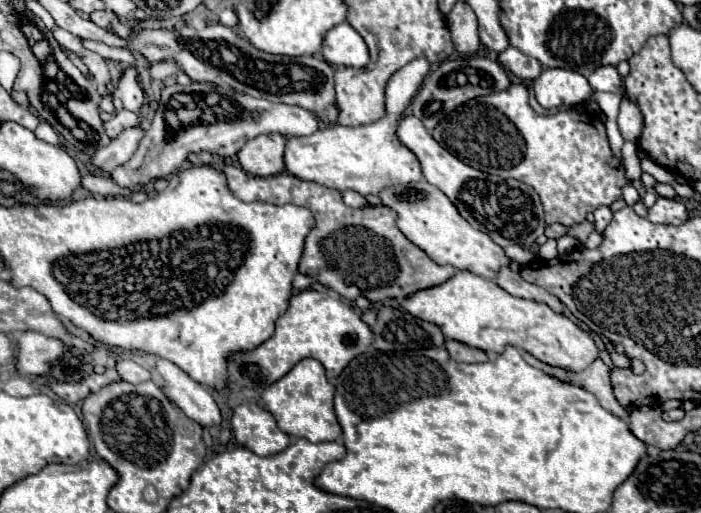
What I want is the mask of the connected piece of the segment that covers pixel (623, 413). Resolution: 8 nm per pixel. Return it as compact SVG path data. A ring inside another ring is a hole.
M521 352L521 356L525 358L527 364L531 364L533 368L539 368L543 370L547 376L553 376L561 382L567 382L567 384L575 384L579 388L585 388L587 392L595 394L597 400L601 402L603 408L607 408L611 414L619 416L621 420L627 420L629 418L629 412L615 400L613 396L613 388L611 388L611 378L609 378L609 368L597 360L593 362L587 370L579 372L579 374L573 374L573 372L565 372L563 368L553 368L553 366L547 366L543 362L539 362L535 356L531 356L529 352Z

